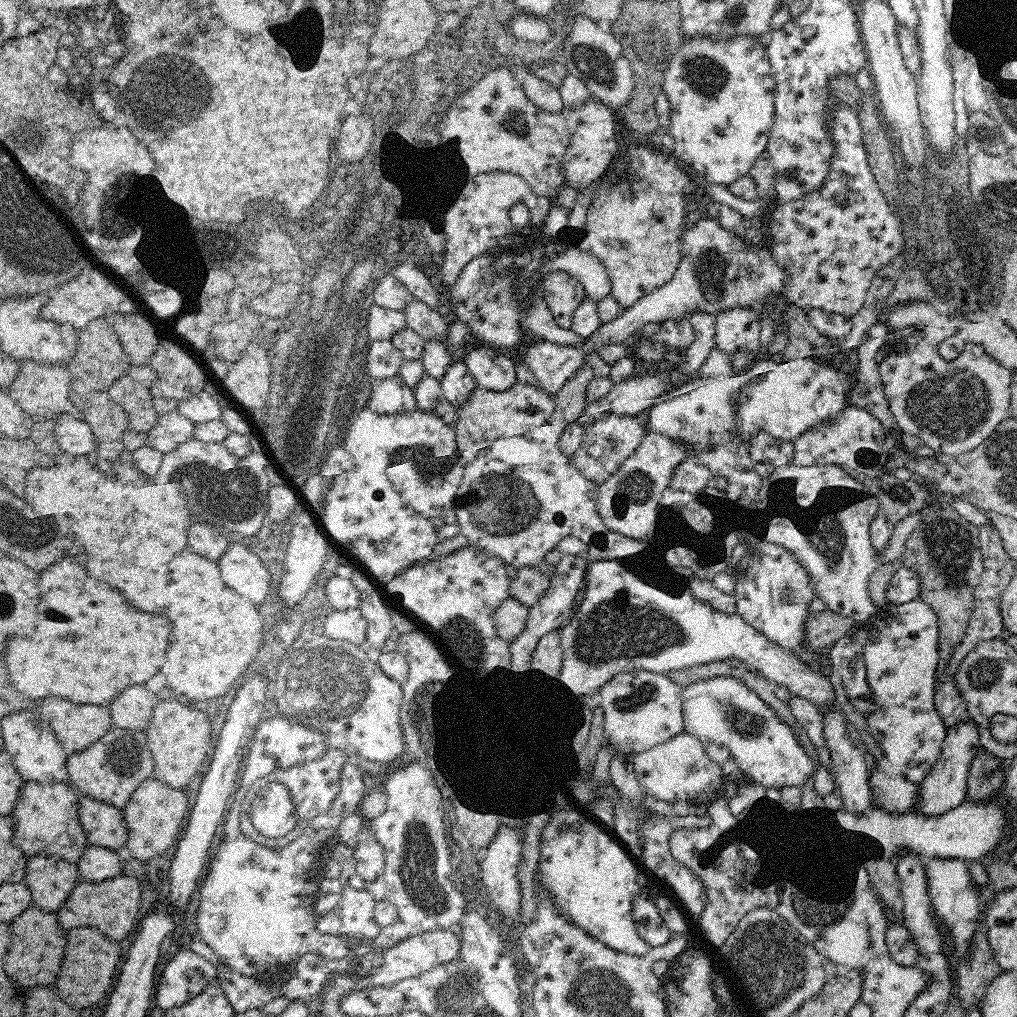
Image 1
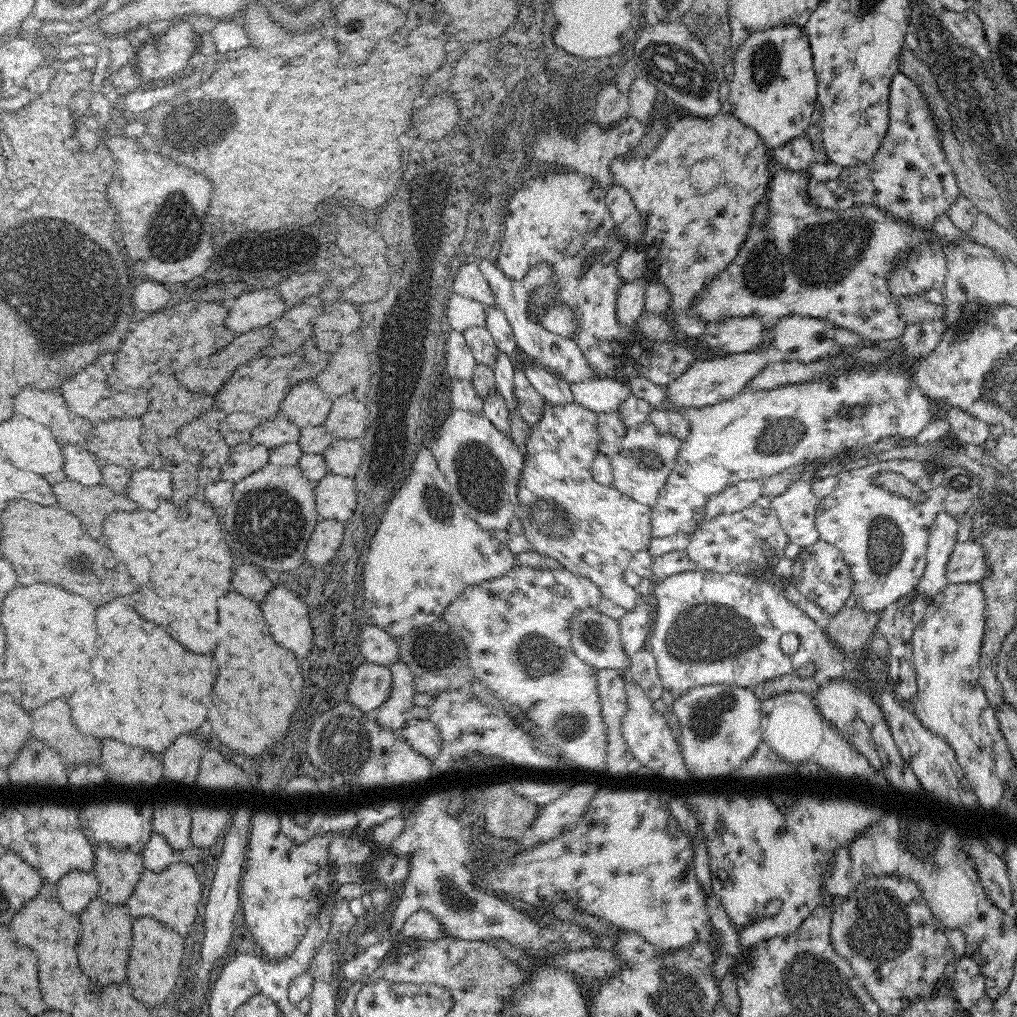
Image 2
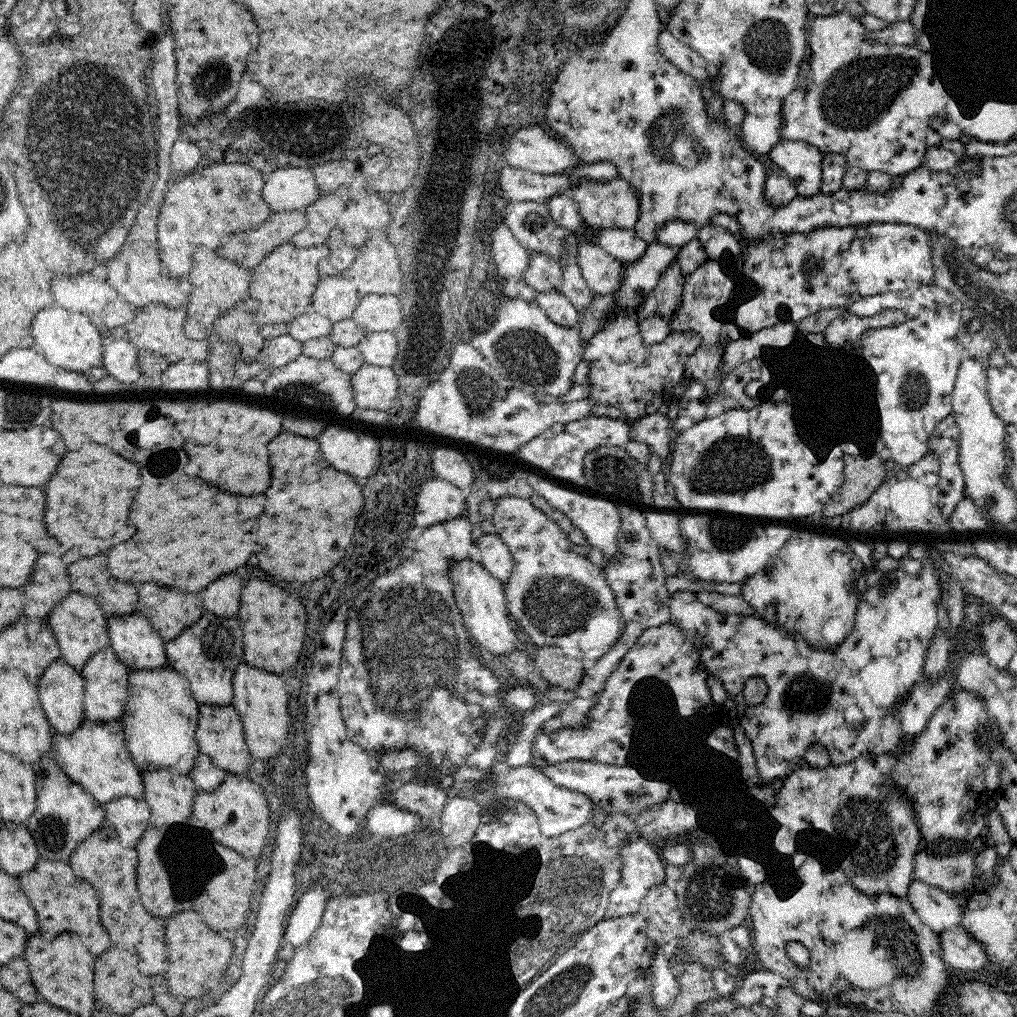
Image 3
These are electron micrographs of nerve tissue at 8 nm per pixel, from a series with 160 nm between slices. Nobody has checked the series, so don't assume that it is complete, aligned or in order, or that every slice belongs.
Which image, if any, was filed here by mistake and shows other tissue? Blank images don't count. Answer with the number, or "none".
none

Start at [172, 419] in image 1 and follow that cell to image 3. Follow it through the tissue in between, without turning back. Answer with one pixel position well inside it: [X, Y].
[281, 351]

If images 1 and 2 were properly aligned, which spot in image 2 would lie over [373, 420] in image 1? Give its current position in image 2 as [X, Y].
[445, 409]

